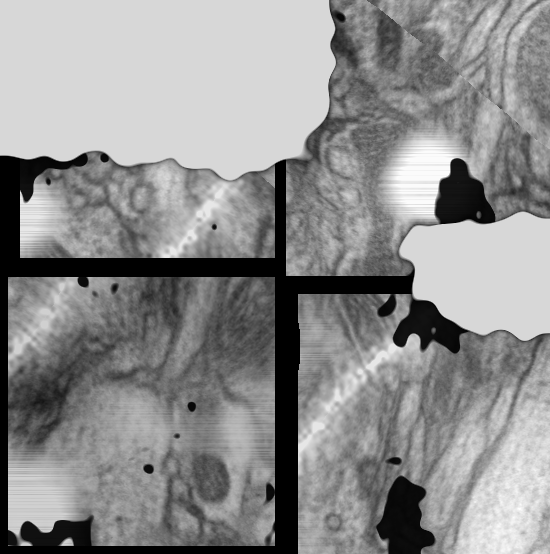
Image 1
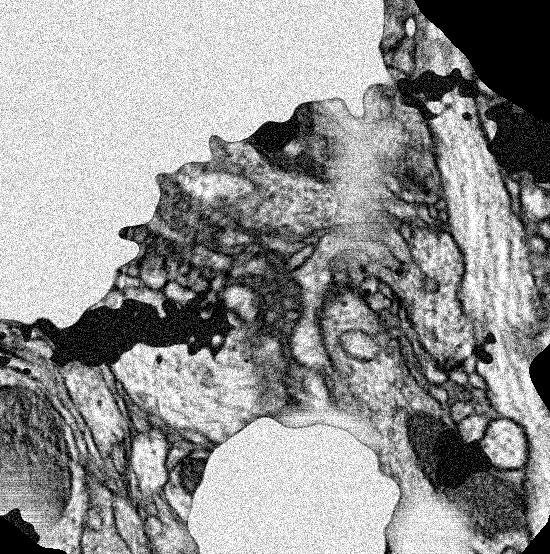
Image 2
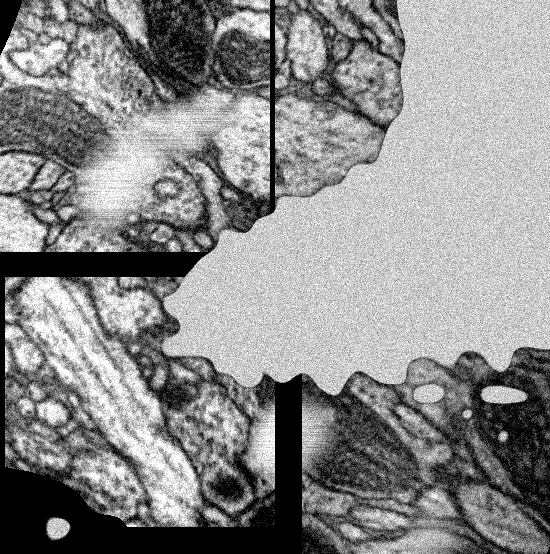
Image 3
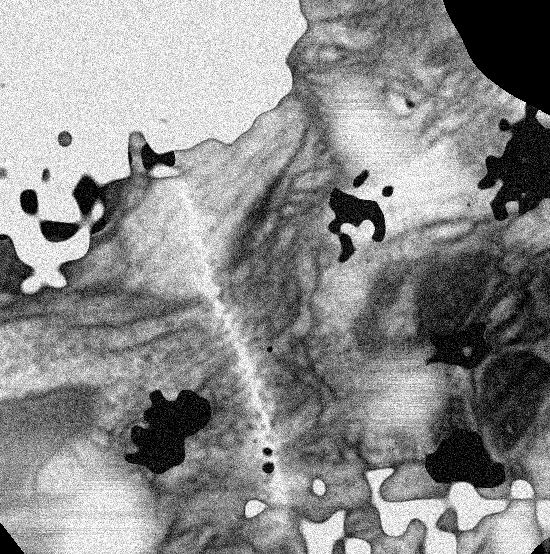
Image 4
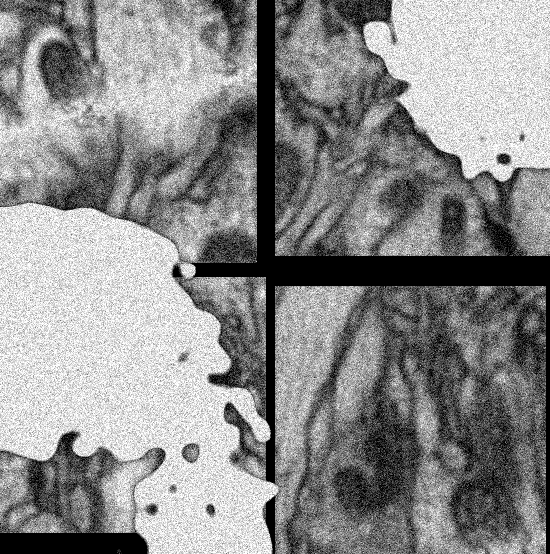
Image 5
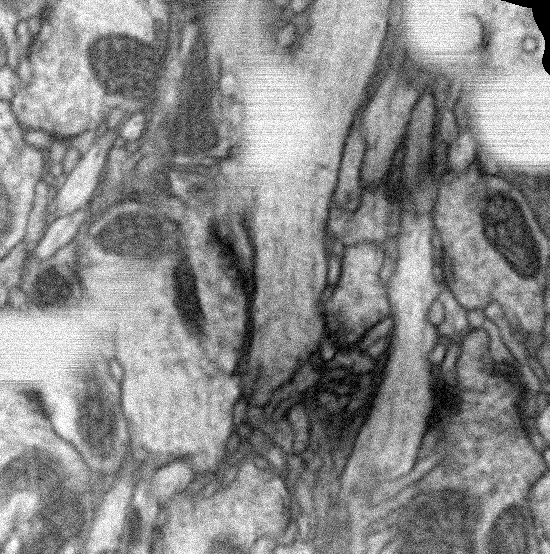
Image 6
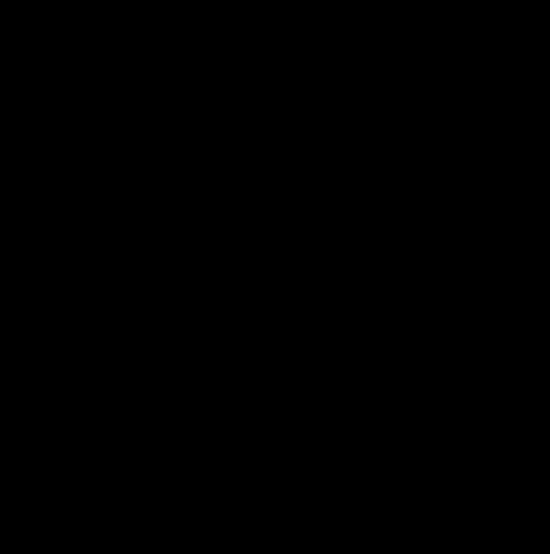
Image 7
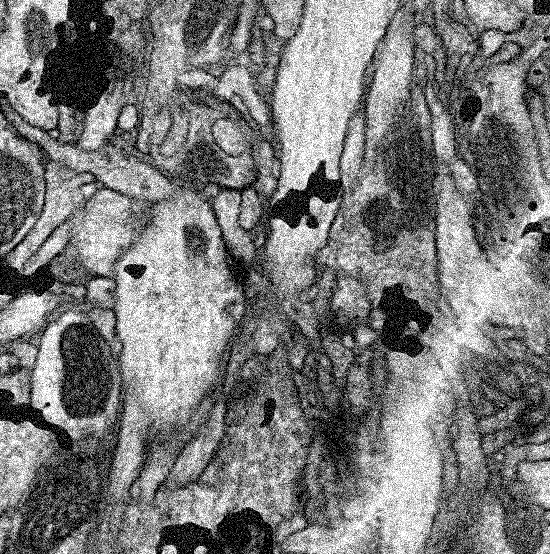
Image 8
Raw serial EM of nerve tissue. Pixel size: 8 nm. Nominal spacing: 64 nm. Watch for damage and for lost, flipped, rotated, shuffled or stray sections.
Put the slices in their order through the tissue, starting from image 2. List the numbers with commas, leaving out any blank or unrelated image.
2, 3, 4, 8, 5, 1, 6

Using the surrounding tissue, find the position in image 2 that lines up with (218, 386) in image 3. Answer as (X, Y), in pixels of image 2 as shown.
(386, 170)

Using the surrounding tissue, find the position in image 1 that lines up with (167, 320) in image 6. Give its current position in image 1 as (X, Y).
(108, 512)

